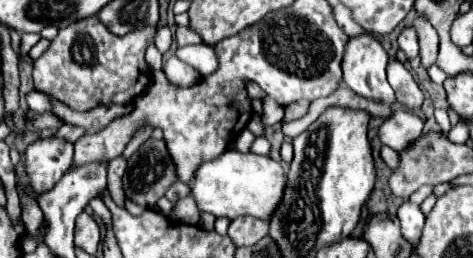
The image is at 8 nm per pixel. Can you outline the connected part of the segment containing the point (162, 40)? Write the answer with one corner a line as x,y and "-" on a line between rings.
168,26
158,28
158,32
156,32
156,48
164,54
170,48
170,44
172,44
172,32
168,30

